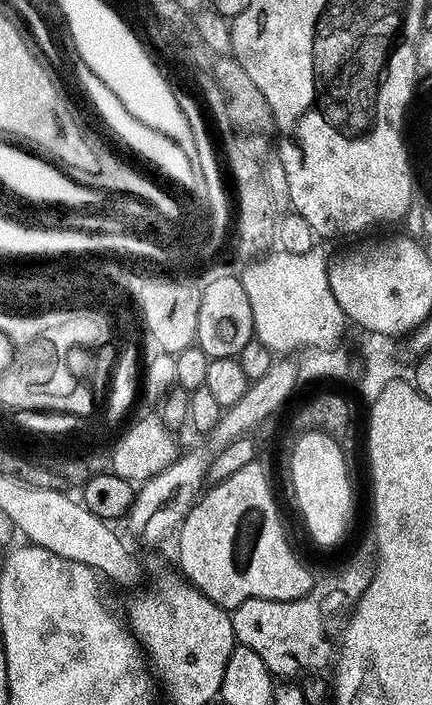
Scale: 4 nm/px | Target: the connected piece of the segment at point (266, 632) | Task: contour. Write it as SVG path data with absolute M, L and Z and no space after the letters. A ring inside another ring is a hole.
M371 555L356 556L352 560L352 564L348 564L345 568L340 568L333 574L329 580L313 583L312 589L302 598L297 600L267 600L266 598L250 598L246 602L242 602L237 608L231 609L232 629L236 635L236 643L244 644L250 650L254 650L254 654L258 654L258 658L262 658L262 662L266 662L268 671L276 678L296 678L305 673L323 673L324 667L329 667L330 661L334 656L334 644L328 641L328 632L324 629L324 599L328 596L328 591L333 588L336 592L341 592L344 596L359 597L365 587L372 580L374 571L374 560Z

